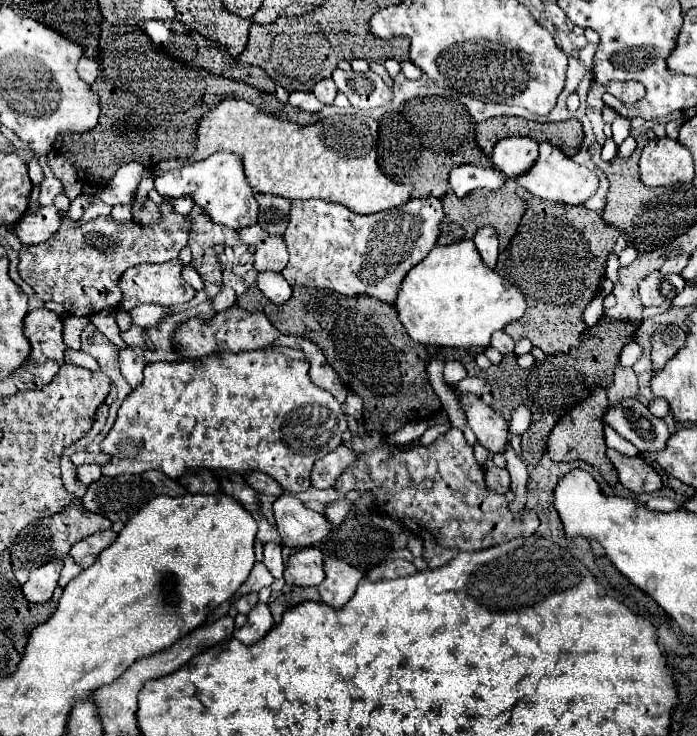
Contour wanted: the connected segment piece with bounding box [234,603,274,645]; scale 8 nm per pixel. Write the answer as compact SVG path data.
M258 603L250 613L248 613L248 621L242 629L238 629L234 633L234 637L246 645L252 645L256 641L260 641L270 629L274 627L274 619L270 615L268 605Z

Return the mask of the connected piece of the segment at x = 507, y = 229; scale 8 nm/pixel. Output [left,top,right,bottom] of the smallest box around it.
[438,179,524,251]

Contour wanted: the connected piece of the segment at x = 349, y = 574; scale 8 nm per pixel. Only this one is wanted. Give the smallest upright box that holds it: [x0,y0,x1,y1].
[318,559,364,609]

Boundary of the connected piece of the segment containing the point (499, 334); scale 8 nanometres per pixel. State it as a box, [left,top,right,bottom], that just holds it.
[490,331,514,355]

